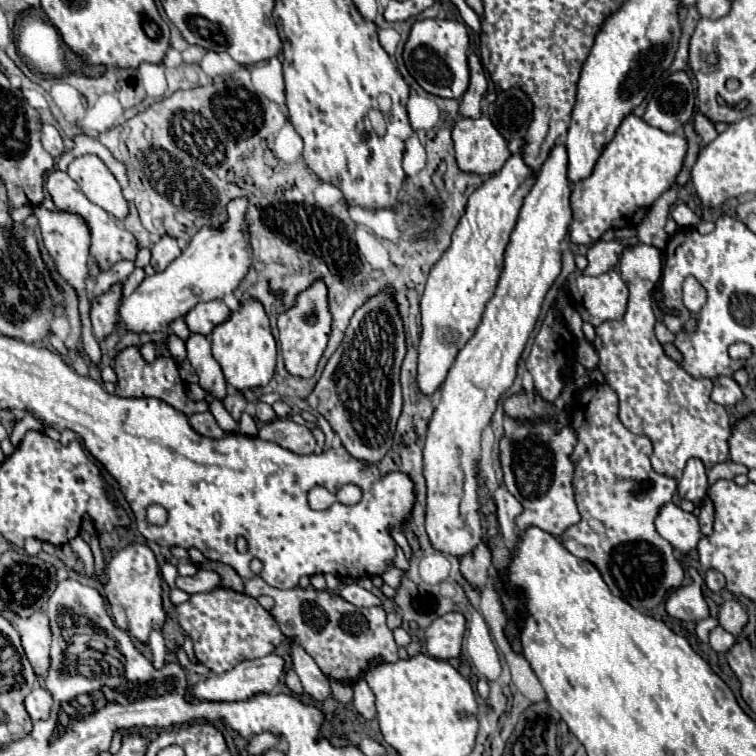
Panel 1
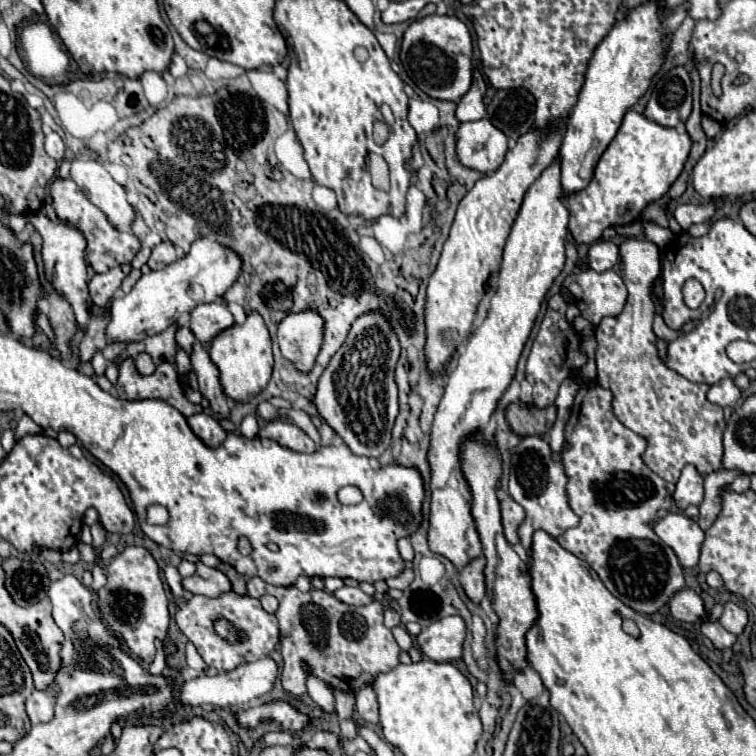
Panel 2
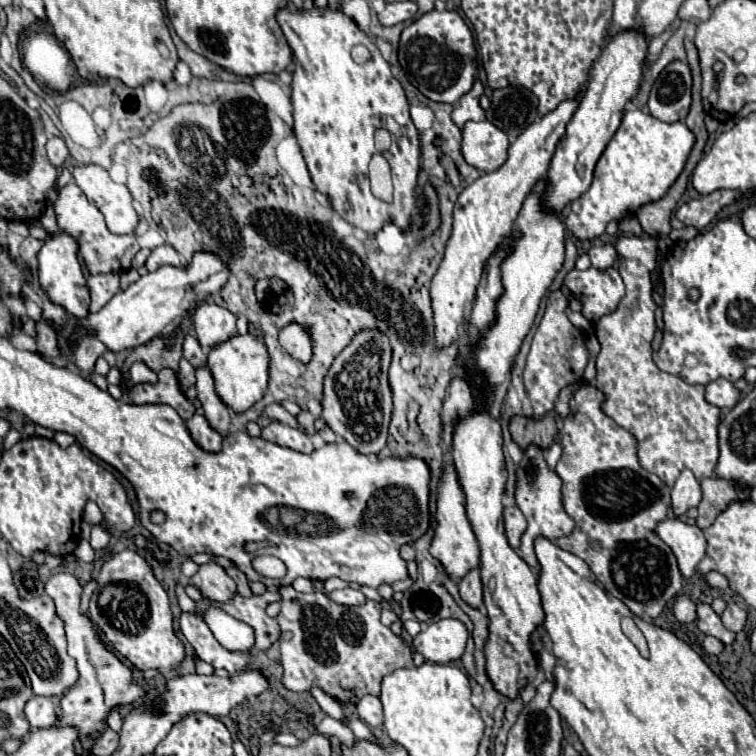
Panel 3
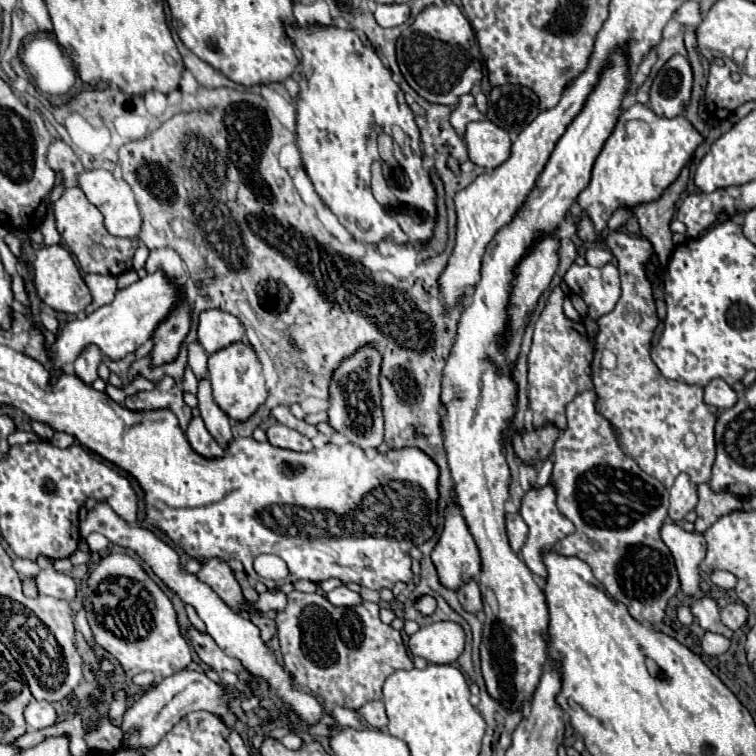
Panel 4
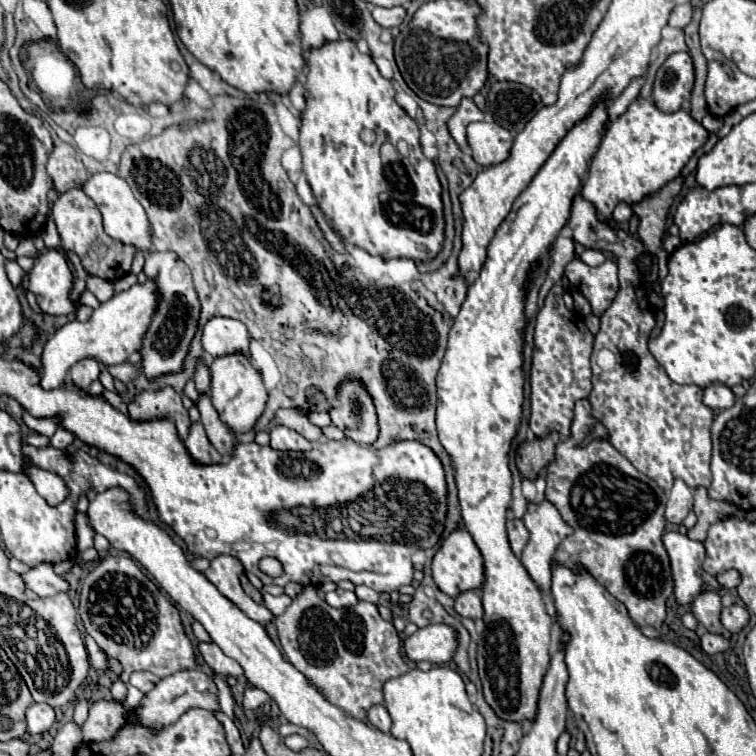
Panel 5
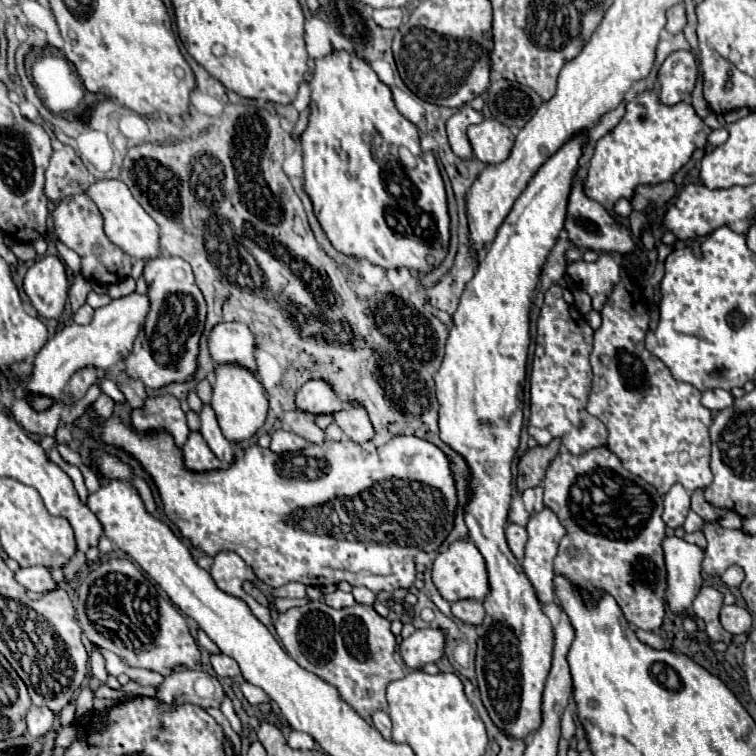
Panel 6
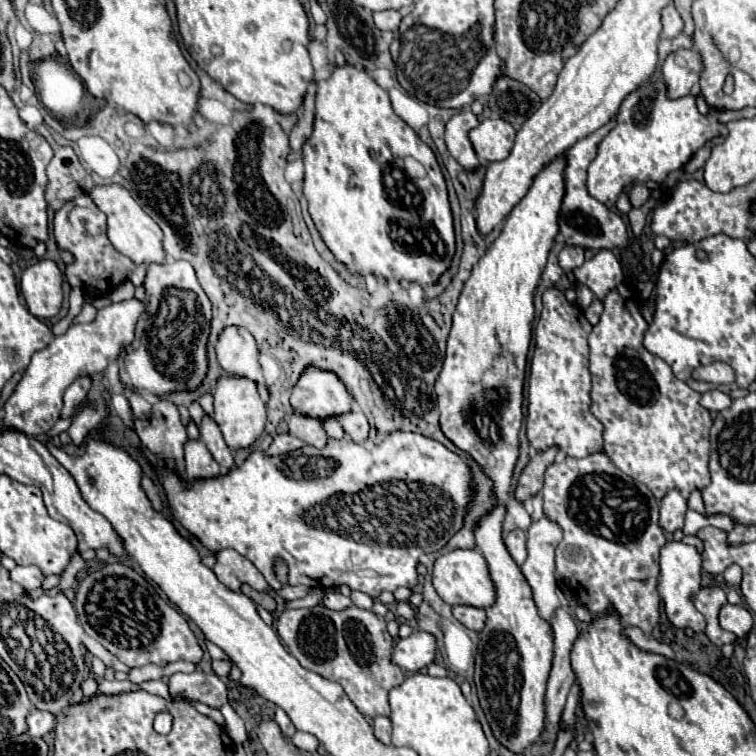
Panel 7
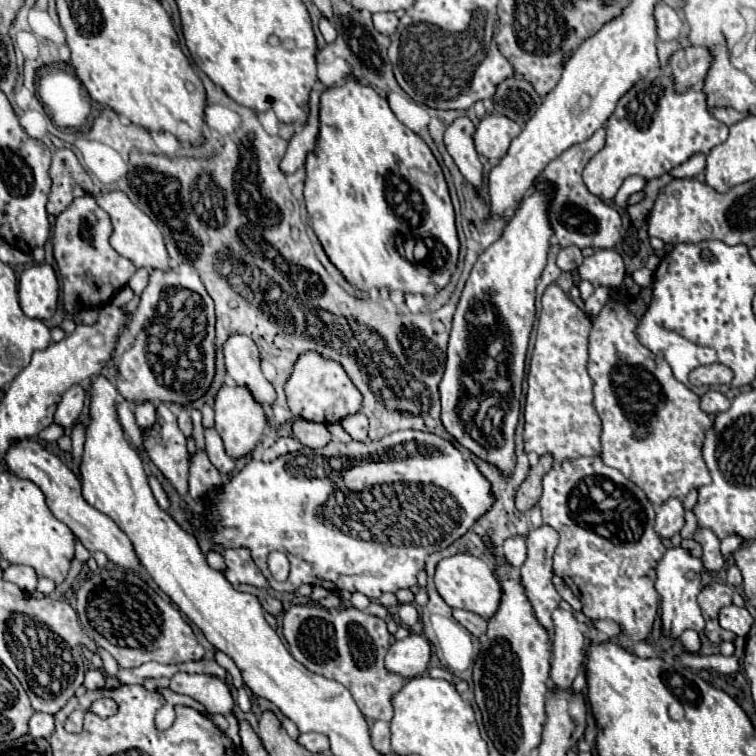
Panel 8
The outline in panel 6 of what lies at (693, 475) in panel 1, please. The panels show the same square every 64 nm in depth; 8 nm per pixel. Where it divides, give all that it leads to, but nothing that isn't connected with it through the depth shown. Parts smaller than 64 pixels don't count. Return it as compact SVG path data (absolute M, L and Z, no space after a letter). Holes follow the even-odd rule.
M674 484L670 492L664 496L664 512L662 512L664 524L672 530L682 526L688 510L690 510L690 494L684 490L682 484Z

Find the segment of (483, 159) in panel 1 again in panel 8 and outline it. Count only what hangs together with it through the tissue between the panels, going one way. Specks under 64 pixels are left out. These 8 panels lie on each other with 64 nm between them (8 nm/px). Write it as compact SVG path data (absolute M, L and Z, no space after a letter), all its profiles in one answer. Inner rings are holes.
M490 114L484 116L476 128L474 142L476 150L480 156L484 156L490 162L498 162L500 158L506 156L510 142L522 132L522 128L500 114Z

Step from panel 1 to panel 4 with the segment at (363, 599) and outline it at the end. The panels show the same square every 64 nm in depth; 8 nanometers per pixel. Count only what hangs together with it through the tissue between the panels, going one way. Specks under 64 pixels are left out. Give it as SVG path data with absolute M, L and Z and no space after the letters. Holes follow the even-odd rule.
M340 586L340 588L332 590L332 592L328 592L328 594L326 594L326 598L328 598L334 606L356 606L356 604L360 604L360 602L362 602L360 594L356 594L356 592L352 592L352 590L348 590L346 586Z

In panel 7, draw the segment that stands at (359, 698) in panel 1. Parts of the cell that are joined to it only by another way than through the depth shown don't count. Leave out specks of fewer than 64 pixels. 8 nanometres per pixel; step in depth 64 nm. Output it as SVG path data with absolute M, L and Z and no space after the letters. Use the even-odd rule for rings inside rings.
M386 716L374 718L374 736L382 744L390 744L390 718L386 718Z

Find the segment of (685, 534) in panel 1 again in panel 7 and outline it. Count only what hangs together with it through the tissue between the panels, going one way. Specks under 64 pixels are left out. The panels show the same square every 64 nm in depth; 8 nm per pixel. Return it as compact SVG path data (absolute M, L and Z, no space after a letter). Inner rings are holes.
M668 542L662 548L658 592L664 600L664 612L668 622L678 630L692 628L694 632L702 632L706 628L704 616L694 608L694 598L696 598L696 592L700 590L700 572L702 572L702 558L694 546L688 546L682 542Z

